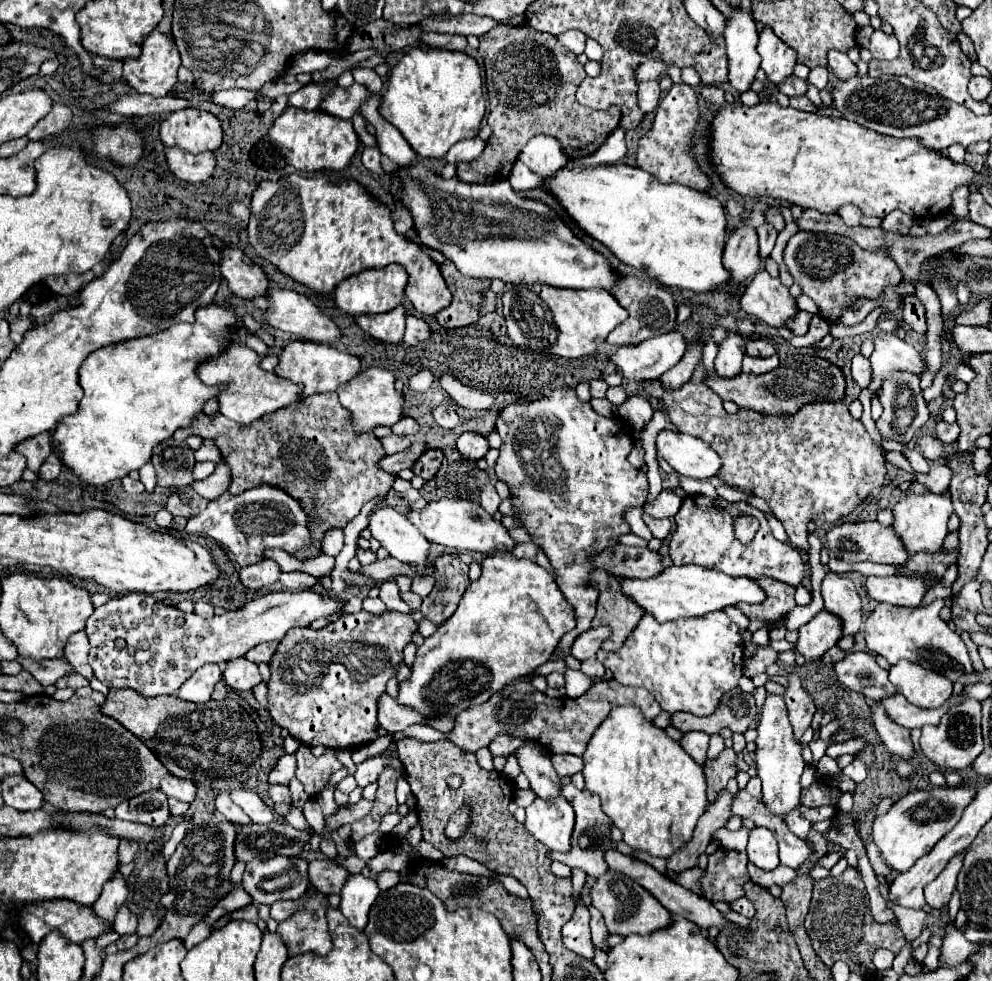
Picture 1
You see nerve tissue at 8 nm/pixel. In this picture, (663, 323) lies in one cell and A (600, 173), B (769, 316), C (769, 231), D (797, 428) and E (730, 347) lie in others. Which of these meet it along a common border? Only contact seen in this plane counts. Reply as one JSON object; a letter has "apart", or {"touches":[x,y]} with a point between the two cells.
{"A":{"touches":[652,280]},"B":"apart","C":"apart","D":"apart","E":"apart"}

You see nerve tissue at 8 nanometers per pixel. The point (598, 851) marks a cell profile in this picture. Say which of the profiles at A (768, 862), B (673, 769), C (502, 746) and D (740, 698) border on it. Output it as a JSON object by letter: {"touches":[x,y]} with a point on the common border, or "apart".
{"A":"apart","B":{"touches":[600,804]},"C":"apart","D":"apart"}

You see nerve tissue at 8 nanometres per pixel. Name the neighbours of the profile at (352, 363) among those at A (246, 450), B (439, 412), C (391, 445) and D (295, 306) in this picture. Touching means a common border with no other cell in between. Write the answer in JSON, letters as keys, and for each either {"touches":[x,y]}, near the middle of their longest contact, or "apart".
{"A":{"touches":[320,392]},"B":"apart","C":"apart","D":{"touches":[314,341]}}

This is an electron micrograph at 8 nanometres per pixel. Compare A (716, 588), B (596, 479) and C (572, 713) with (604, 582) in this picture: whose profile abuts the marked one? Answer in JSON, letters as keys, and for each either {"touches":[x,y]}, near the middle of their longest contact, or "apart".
{"A":{"touches":[628,598]},"B":{"touches":[596,596]},"C":"apart"}

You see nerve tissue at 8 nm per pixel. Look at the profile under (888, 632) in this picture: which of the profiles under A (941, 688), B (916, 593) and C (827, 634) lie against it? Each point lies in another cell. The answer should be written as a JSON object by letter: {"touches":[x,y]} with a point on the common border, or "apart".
{"A":{"touches":[924,668]},"B":{"touches":[898,605]},"C":"apart"}

